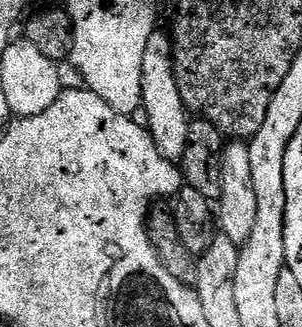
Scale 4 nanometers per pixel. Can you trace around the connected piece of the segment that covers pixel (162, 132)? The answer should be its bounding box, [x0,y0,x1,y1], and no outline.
[142,33,190,162]

